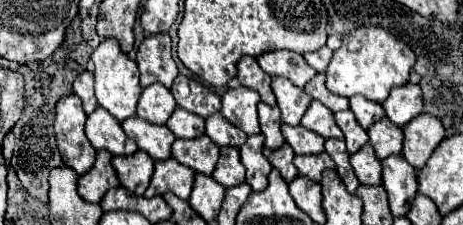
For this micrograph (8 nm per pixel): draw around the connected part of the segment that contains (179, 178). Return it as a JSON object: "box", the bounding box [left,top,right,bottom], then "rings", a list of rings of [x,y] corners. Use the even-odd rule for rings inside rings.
{"box":[145,157,195,199],"rings":[[[173,157],[165,161],[155,161],[155,173],[145,191],[145,197],[155,197],[171,191],[179,199],[189,199],[193,189],[193,179],[195,179],[195,171],[181,165]]]}

